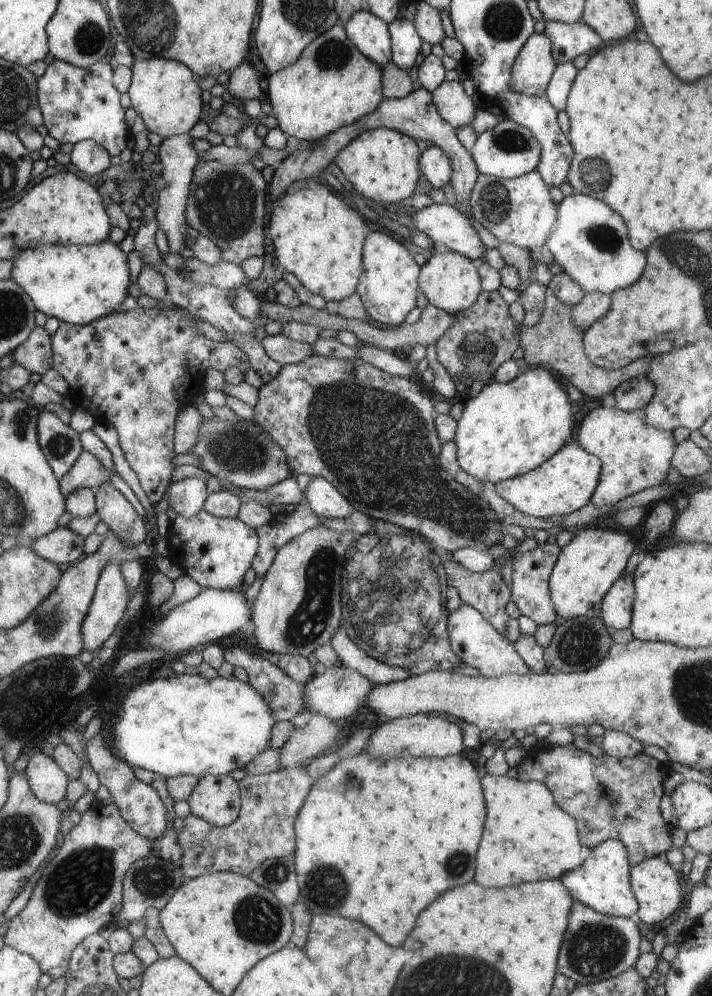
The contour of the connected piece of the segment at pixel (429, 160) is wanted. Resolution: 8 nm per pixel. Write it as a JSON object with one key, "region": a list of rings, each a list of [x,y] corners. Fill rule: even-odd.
{"region":[[[429,144],[420,156],[420,172],[434,188],[452,182],[453,165],[449,153],[438,145]]]}

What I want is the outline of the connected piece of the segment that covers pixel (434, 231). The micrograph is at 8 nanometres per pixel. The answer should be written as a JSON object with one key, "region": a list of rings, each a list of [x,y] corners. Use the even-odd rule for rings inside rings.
{"region":[[[438,203],[419,209],[412,215],[416,230],[432,238],[437,249],[461,252],[472,260],[482,260],[486,245],[472,227],[469,218],[451,205]]]}

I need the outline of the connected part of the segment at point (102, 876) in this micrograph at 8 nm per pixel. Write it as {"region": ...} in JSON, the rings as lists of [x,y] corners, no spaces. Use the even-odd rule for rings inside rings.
{"region":[[[138,767],[134,769],[134,772],[138,776],[147,778],[148,782],[153,783],[154,788],[159,788],[162,791],[162,800],[169,816],[168,830],[165,834],[156,840],[143,837],[123,818],[122,812],[116,804],[104,805],[96,802],[81,814],[80,823],[73,826],[70,833],[63,837],[62,844],[56,848],[52,859],[44,866],[38,882],[34,884],[28,903],[11,920],[8,933],[4,936],[6,945],[29,954],[38,964],[41,964],[42,972],[50,974],[52,978],[65,975],[68,972],[72,954],[84,939],[98,933],[100,928],[108,926],[110,922],[116,922],[114,918],[124,904],[125,875],[138,859],[156,857],[175,864],[178,864],[181,859],[181,845],[178,844],[177,831],[171,823],[177,816],[173,809],[176,801],[167,788],[167,777],[162,776],[162,773]]]}

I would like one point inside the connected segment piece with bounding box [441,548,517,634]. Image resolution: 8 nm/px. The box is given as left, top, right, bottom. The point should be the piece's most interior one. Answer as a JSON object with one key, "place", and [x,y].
{"place":[488,592]}

